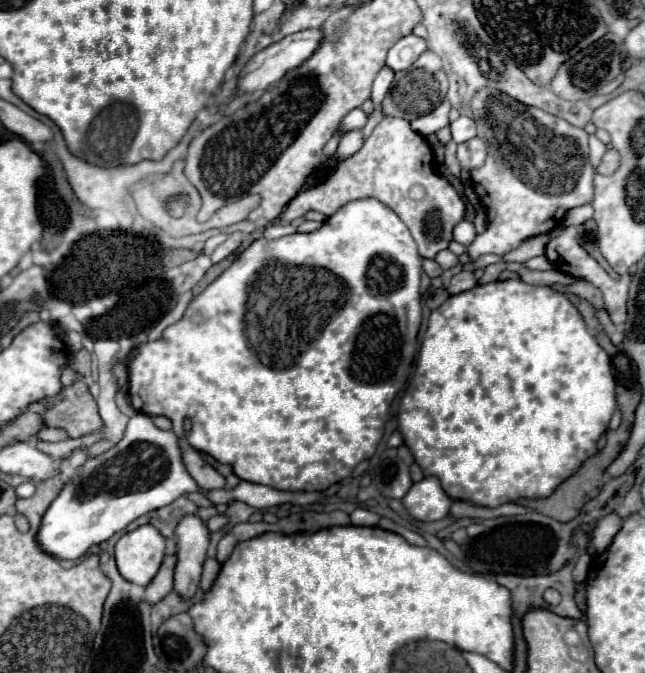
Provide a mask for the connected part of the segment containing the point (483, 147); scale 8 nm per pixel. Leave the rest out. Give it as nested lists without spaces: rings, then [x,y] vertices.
[[[471,138],[457,146],[457,160],[461,168],[467,172],[481,168],[485,158],[487,158],[487,144],[481,138]]]

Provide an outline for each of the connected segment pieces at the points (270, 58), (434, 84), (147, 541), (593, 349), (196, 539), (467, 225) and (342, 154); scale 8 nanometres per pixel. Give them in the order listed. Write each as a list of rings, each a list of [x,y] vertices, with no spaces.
[[[303,30],[261,50],[243,68],[239,76],[239,94],[265,90],[267,86],[283,78],[287,70],[293,70],[295,66],[303,64],[321,40],[321,30]]]
[[[427,50],[413,62],[411,68],[407,68],[403,72],[395,72],[391,90],[385,96],[381,110],[387,116],[399,116],[405,120],[415,120],[423,114],[429,114],[431,110],[435,110],[443,102],[445,90],[447,90],[445,86],[447,86],[447,76],[443,72],[441,58],[433,50]]]
[[[139,526],[119,538],[115,544],[115,560],[119,574],[139,586],[147,586],[147,582],[155,576],[165,556],[165,538],[161,532],[151,526]]]
[[[505,280],[475,286],[473,290],[449,296],[437,310],[429,316],[429,328],[425,332],[415,374],[399,402],[399,432],[405,438],[415,462],[423,468],[425,476],[437,476],[443,482],[443,490],[451,494],[453,500],[469,500],[479,506],[499,506],[505,502],[515,502],[521,496],[545,498],[559,482],[563,482],[571,472],[575,472],[589,456],[597,454],[597,440],[605,434],[609,420],[617,409],[616,380],[611,366],[611,358],[597,344],[595,336],[585,328],[585,322],[577,308],[551,286],[531,286],[521,280]]]
[[[185,514],[175,526],[177,566],[175,566],[175,590],[183,598],[191,598],[199,586],[201,566],[207,558],[209,530],[195,514]]]
[[[461,220],[455,228],[453,228],[453,240],[457,240],[463,246],[469,246],[475,240],[475,228],[471,222]]]
[[[349,130],[347,134],[343,134],[339,148],[337,148],[337,158],[349,158],[351,154],[355,154],[361,146],[363,146],[365,138],[363,138],[363,130]]]

